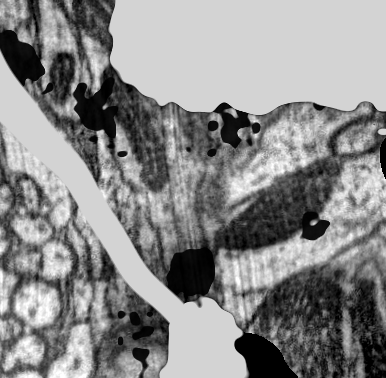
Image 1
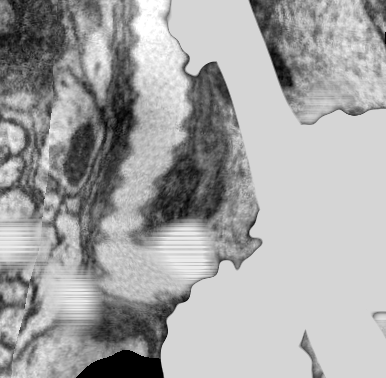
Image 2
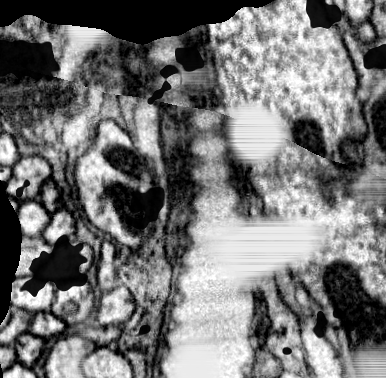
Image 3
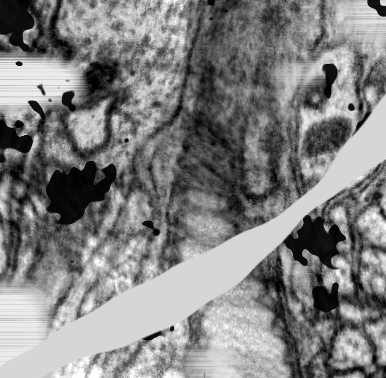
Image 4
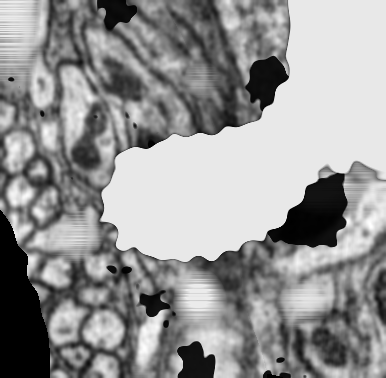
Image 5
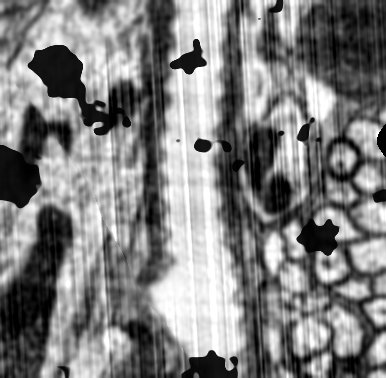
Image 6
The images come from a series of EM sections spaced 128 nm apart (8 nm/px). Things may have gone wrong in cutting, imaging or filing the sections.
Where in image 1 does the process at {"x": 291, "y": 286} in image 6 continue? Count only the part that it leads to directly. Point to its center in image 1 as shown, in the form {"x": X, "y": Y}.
{"x": 34, "y": 231}

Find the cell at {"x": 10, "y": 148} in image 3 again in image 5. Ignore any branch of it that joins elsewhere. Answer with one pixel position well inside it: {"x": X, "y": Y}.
{"x": 1, "y": 116}

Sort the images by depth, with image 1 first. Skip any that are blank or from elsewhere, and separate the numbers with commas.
1, 5, 4, 3, 6, 2

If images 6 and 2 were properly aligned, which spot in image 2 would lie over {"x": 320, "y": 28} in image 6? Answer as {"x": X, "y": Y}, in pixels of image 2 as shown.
{"x": 26, "y": 13}

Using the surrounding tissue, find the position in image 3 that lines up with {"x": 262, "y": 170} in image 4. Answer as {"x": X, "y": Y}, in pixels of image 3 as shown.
{"x": 169, "y": 212}

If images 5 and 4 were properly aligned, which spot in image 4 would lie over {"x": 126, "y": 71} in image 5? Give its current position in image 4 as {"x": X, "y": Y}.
{"x": 297, "y": 32}

